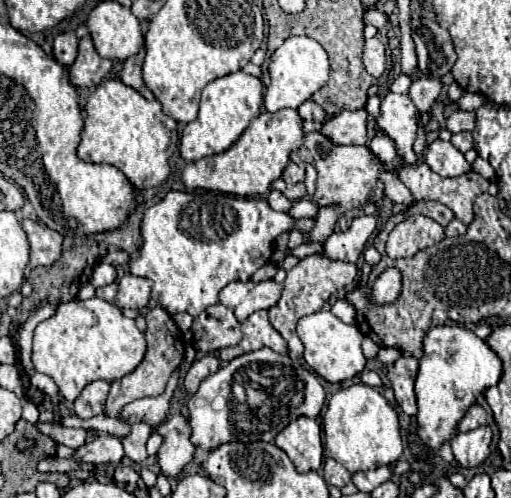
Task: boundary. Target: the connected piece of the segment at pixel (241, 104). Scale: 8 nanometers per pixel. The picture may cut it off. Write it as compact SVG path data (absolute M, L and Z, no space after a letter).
M242 70L208 82L206 88L202 90L198 118L186 124L186 128L182 130L180 156L186 162L194 162L204 156L228 150L248 128L250 120L260 114L260 106L262 106L262 82L254 76L244 74Z

